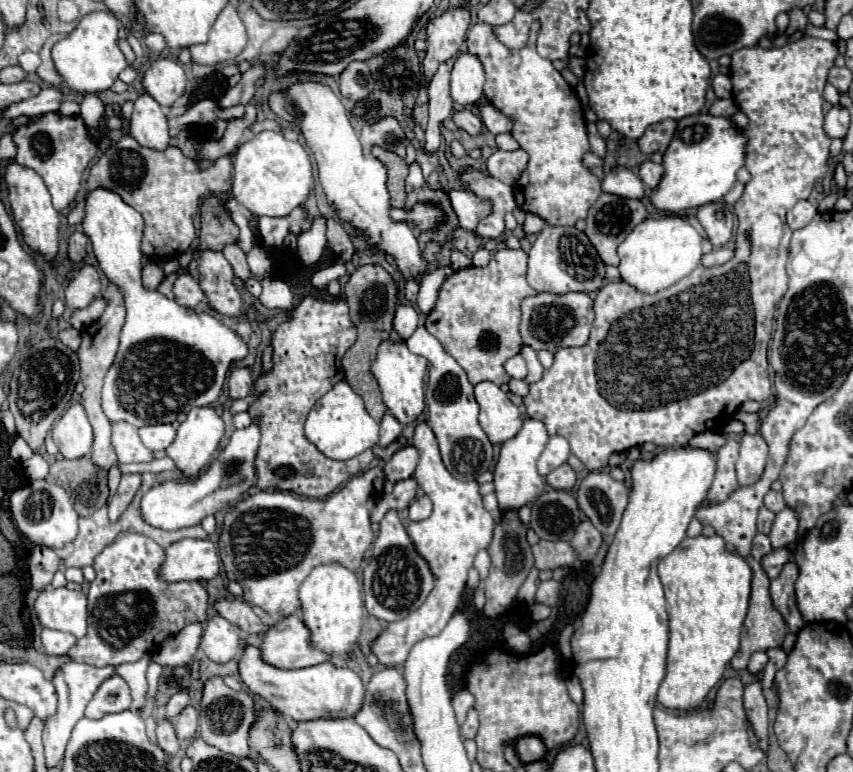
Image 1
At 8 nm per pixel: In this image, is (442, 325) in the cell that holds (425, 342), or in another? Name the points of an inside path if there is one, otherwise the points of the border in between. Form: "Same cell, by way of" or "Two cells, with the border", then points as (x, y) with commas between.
Two cells, with the border (424, 324), (426, 330), (440, 341), (444, 350), (464, 369), (470, 384), (474, 385)

